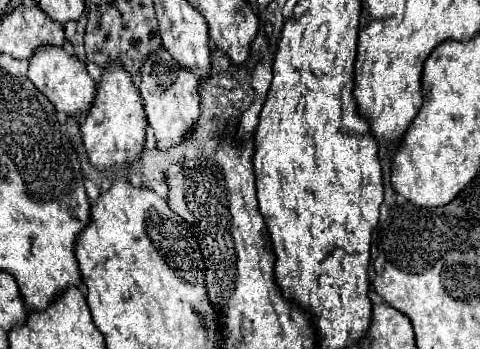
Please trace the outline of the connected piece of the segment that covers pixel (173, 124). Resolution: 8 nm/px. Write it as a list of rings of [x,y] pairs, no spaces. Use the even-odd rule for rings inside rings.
[[[158,49],[156,53],[148,55],[144,59],[140,75],[142,75],[140,95],[144,99],[144,111],[150,127],[154,129],[156,143],[160,147],[172,147],[190,133],[196,119],[200,117],[198,79],[194,77],[192,71],[180,69],[180,65],[172,61],[172,55],[166,49]]]

